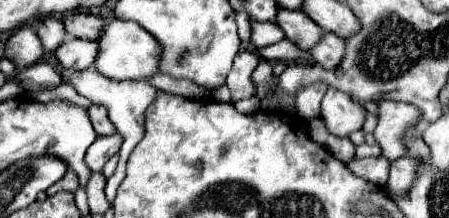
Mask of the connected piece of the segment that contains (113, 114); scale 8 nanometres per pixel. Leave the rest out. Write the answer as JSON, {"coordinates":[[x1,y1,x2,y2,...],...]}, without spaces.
{"coordinates":[[85,69,85,71,63,71,63,79,67,83,71,83,83,97,91,99,93,103,97,105,103,105,107,107,109,111,109,119,113,121,117,133,123,137,123,145,121,145,121,151,119,151,119,165,113,173,113,177,107,179,107,187,105,187,105,193,107,193,107,199,113,201,115,199,115,193,125,177,125,163,131,155,131,151,135,149,135,145,143,139,145,135,145,109,149,107,149,103,155,99,155,93,157,89,153,85,149,85,147,81,113,81,109,77,103,77,99,75,95,69]]}

